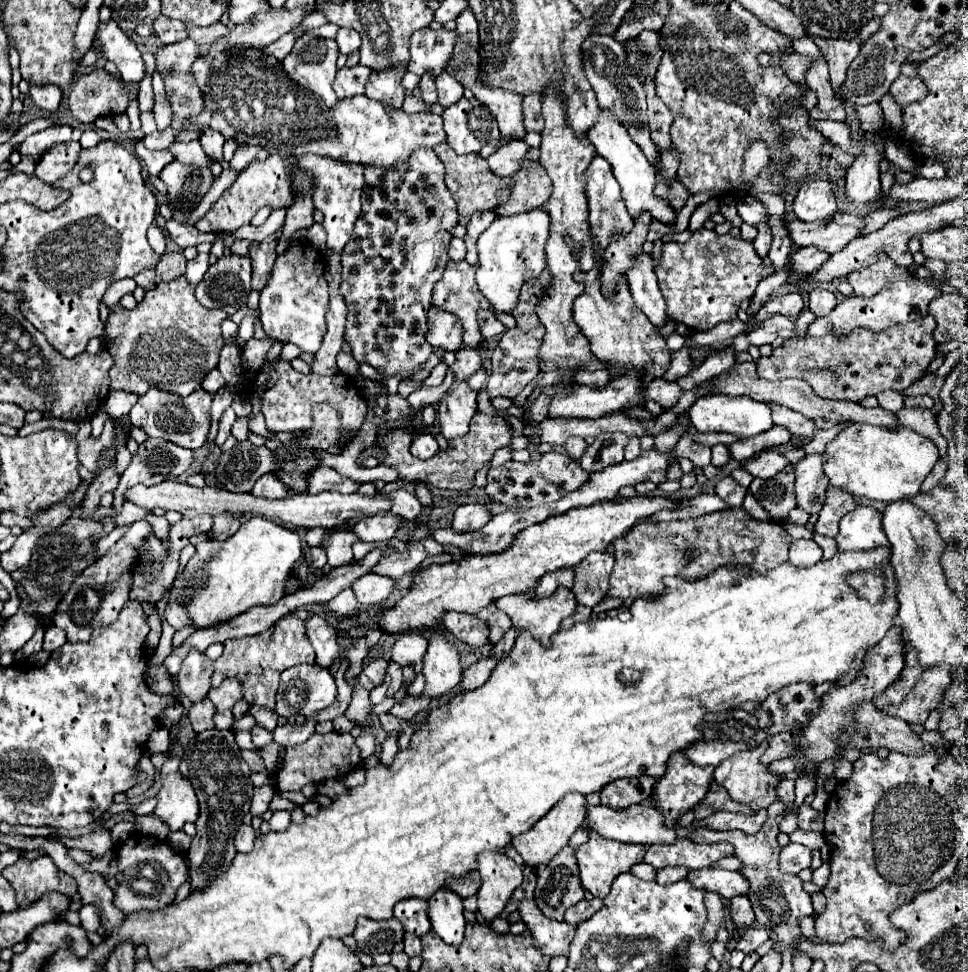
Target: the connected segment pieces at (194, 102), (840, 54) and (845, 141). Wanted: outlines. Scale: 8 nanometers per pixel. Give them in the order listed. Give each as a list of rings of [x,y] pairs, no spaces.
[[[186,38],[176,44],[168,44],[156,52],[156,66],[164,78],[168,100],[174,108],[172,124],[180,130],[186,116],[194,116],[202,110],[202,94],[190,78],[190,68],[198,58],[198,44]]]
[[[820,36],[814,38],[814,40],[816,40],[816,46],[820,48],[822,56],[828,62],[830,82],[832,82],[832,88],[836,92],[836,98],[840,98],[838,88],[846,78],[848,66],[858,56],[860,46],[858,46],[856,40],[830,40],[830,38],[820,38]]]
[[[810,120],[810,126],[822,132],[824,136],[828,136],[832,144],[842,146],[844,152],[850,152],[850,126],[848,124],[832,122],[832,120]]]

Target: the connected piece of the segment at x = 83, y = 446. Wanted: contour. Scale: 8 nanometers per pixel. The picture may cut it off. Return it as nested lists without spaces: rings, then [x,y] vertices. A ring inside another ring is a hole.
[[[112,416],[106,418],[104,430],[102,430],[102,436],[100,436],[100,438],[86,436],[82,421],[79,422],[79,430],[76,438],[78,440],[78,460],[80,460],[80,464],[82,464],[88,472],[94,472],[100,454],[102,454],[104,448],[114,440],[114,418],[112,418]]]

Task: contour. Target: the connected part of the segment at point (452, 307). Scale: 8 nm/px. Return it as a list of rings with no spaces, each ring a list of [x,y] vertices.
[[[450,262],[442,280],[436,284],[432,294],[432,304],[456,314],[464,326],[462,346],[480,346],[482,334],[478,330],[476,312],[480,308],[490,308],[488,298],[476,288],[474,268],[468,262]]]

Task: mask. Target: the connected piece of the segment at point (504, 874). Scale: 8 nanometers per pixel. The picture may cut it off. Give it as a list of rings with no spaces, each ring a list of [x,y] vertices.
[[[482,852],[478,856],[482,886],[478,890],[478,912],[494,920],[508,904],[512,892],[522,884],[522,866],[500,852]]]

